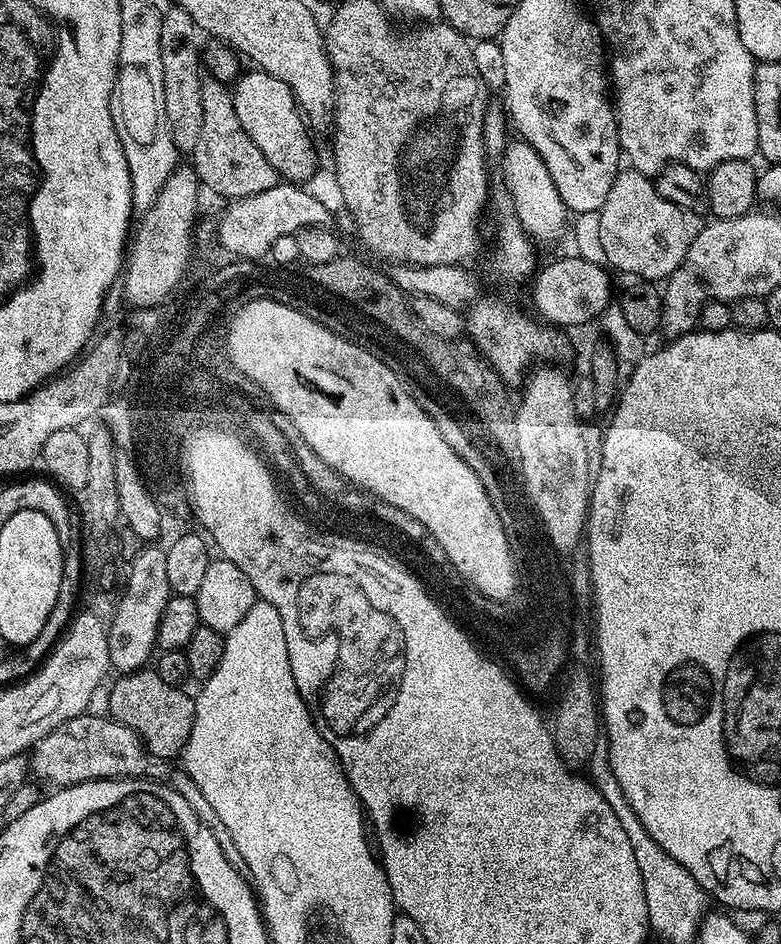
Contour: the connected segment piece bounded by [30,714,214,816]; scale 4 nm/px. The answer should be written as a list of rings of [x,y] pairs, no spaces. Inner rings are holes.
[[[85,714],[70,718],[65,724],[46,734],[30,749],[30,772],[33,777],[37,776],[35,779],[41,785],[67,786],[84,784],[87,780],[147,778],[166,782],[168,787],[173,788],[182,798],[186,798],[186,806],[190,806],[194,814],[200,812],[200,816],[208,816],[208,812],[214,812],[214,806],[206,802],[206,794],[198,790],[194,778],[190,778],[188,772],[173,766],[167,760],[158,760],[149,756],[148,749],[136,737],[134,730],[122,726],[107,715],[92,715]]]

